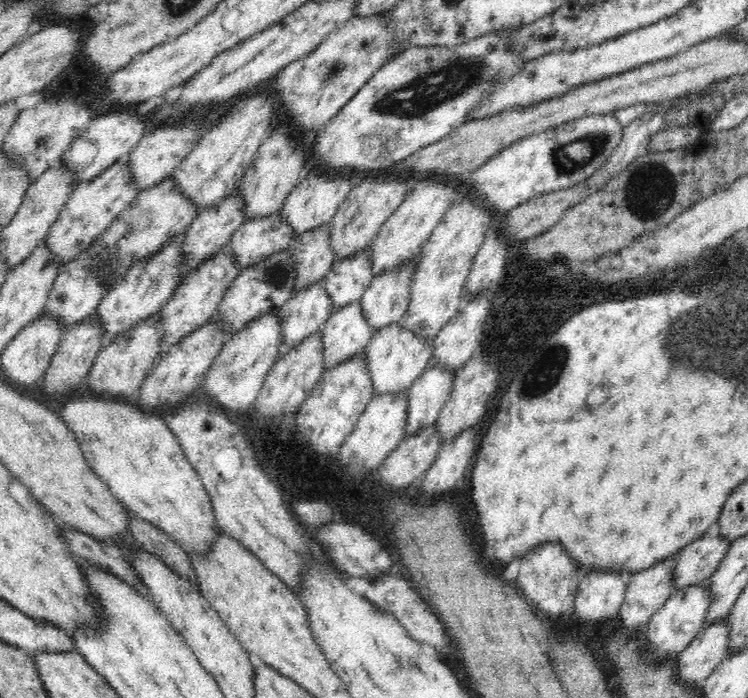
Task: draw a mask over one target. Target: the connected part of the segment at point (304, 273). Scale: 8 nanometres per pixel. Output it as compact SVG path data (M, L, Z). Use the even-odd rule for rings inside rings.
M326 223L291 240L287 251L295 262L296 291L323 280L334 265L336 260L330 248L330 235L331 223Z

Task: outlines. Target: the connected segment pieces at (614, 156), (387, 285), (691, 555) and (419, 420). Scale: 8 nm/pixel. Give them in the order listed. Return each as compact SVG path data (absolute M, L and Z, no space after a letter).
M651 112L644 114L644 116L636 118L634 122L630 122L628 126L623 127L623 137L617 144L616 150L612 151L608 157L607 163L585 180L590 194L600 190L612 177L624 172L624 169L628 168L635 158L648 152L646 140L650 132L647 124L653 116L654 114Z
M418 258L412 262L382 272L371 280L361 299L364 319L375 331L400 323L407 314L413 274Z
M719 523L712 524L700 538L692 540L674 556L673 588L682 590L707 583L720 567L730 545L731 542L720 534Z
M434 362L407 390L407 424L405 435L411 436L433 426L442 407L451 397L454 373L436 367Z

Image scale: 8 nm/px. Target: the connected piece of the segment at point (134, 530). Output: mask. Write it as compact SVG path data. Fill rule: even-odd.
M130 514L130 532L133 540L141 544L148 552L162 559L172 570L187 579L191 584L198 585L196 569L190 563L188 553L184 552L164 531L152 523Z

